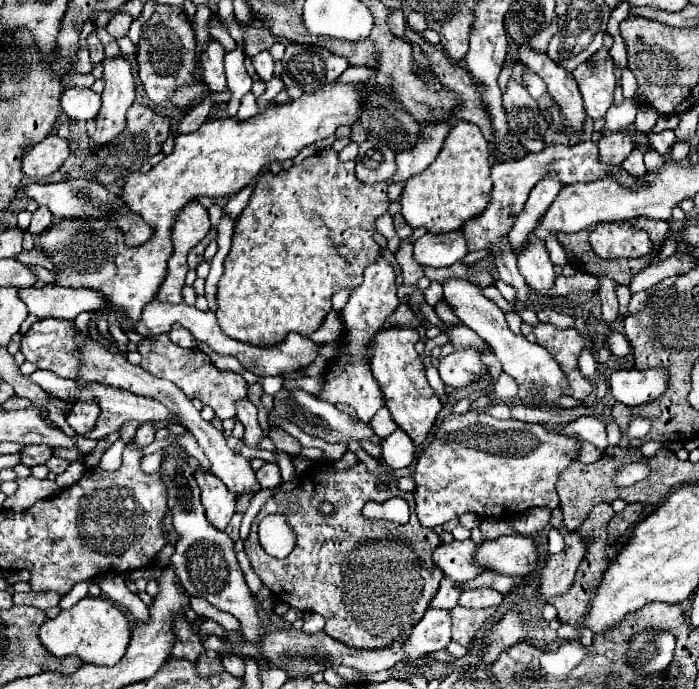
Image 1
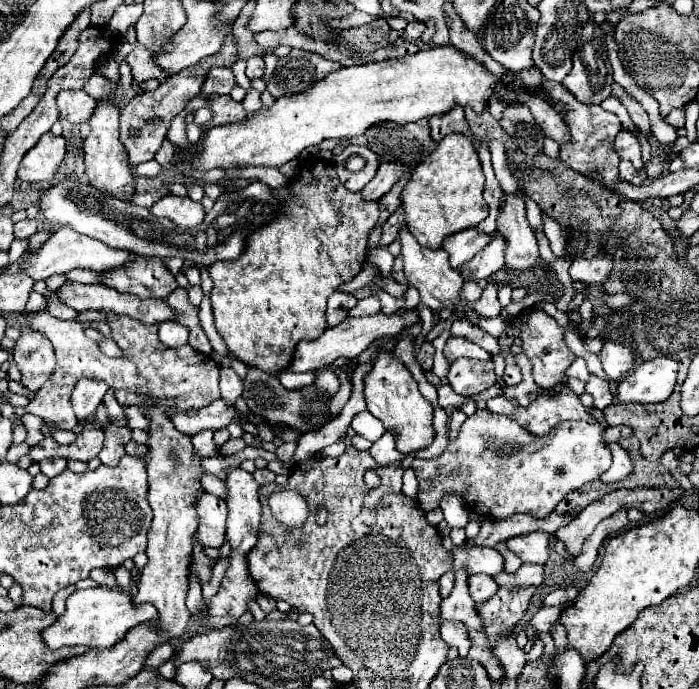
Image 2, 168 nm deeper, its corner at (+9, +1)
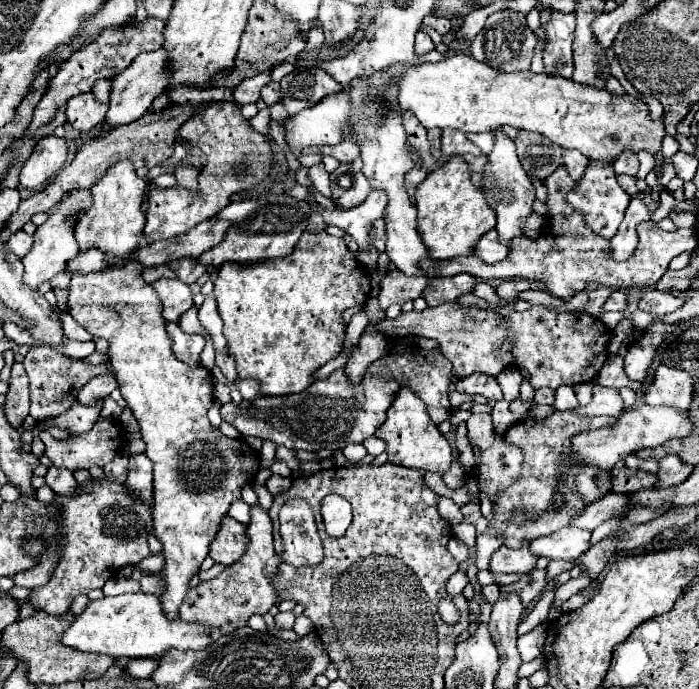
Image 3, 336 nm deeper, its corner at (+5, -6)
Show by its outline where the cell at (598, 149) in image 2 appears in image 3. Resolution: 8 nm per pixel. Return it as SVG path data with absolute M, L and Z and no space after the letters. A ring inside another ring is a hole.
M590 161L590 165L588 165L586 173L582 175L582 179L578 181L576 189L570 191L566 199L576 211L584 213L588 227L592 231L596 231L598 235L602 235L604 239L612 239L616 235L616 229L622 223L624 211L626 211L628 201L630 201L626 191L622 191L622 187L618 185L614 169L604 161Z

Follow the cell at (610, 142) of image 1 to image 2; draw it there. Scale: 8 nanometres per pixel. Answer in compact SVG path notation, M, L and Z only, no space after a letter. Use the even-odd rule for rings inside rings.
M620 130L616 140L614 140L614 148L620 156L620 160L630 160L634 164L634 168L642 168L642 154L640 154L640 142L638 138L630 132L630 130Z

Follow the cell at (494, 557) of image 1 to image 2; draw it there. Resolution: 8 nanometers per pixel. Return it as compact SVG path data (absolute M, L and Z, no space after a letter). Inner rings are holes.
M546 532L514 536L504 544L510 552L514 552L522 562L528 564L546 564L550 556L550 534Z

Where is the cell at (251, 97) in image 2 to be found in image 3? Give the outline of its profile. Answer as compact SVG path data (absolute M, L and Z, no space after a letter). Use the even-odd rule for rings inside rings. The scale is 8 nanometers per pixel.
M262 109L258 111L258 115L254 119L250 119L250 125L262 133L262 135L268 135L270 133L270 111L268 109Z

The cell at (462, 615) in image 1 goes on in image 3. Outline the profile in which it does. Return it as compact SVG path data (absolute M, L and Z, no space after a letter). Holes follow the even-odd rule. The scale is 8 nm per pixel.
M534 569L528 575L522 575L520 581L516 581L512 585L506 585L506 587L500 587L500 589L502 589L502 593L510 593L510 591L520 593L522 603L526 607L526 605L530 605L532 601L536 601L540 597L540 593L544 591L546 585L548 585L546 571L544 569Z

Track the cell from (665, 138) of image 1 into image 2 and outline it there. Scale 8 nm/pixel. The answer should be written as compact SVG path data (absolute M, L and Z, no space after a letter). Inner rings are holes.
M612 84L612 94L626 106L626 110L628 110L632 122L636 124L636 128L638 128L640 132L644 132L646 136L652 136L652 126L650 126L650 120L648 120L646 110L644 110L634 98L630 98L630 96L622 90L622 86L618 86L618 84Z

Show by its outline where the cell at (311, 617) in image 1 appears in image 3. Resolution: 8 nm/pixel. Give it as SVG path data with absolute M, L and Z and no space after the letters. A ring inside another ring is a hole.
M300 615L300 617L296 617L294 631L296 631L300 637L304 637L304 635L308 635L308 633L314 631L314 625L312 625L312 621L310 621L306 615Z

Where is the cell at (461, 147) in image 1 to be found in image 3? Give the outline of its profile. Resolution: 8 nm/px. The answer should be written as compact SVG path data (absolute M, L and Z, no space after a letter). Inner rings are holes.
M460 155L450 157L442 167L428 173L428 177L418 185L416 189L416 209L418 209L418 233L422 235L422 241L426 247L430 247L432 259L452 259L458 255L474 255L478 239L496 227L496 215L488 207L482 189L474 187L470 181L470 171L466 161Z

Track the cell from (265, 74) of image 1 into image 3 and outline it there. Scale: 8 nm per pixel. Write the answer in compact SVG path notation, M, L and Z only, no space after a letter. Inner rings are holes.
M270 83L268 87L262 89L262 101L266 103L266 107L272 107L276 103L282 103L282 91Z

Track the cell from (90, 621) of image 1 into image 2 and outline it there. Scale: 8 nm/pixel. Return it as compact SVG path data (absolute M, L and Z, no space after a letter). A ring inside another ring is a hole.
M88 588L76 590L66 600L66 612L56 618L56 622L42 632L48 648L58 650L62 646L86 646L86 648L112 648L122 640L122 636L136 624L156 620L158 612L152 604L142 604L136 608L132 598L122 594L120 590L108 588Z

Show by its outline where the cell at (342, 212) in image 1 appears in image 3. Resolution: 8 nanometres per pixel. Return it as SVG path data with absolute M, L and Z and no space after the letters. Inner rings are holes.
M304 231L294 251L282 259L266 259L248 267L224 263L216 275L214 297L218 303L218 313L224 321L228 349L236 359L238 377L258 379L262 395L278 397L304 391L310 383L314 383L316 369L340 353L346 337L342 313L350 307L366 303L370 297L370 277L356 261L354 253L346 247L344 239L332 237L326 231L318 235Z

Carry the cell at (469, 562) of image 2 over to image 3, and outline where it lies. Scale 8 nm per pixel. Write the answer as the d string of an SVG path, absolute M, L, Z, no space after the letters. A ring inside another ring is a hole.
M524 541L520 549L502 547L492 555L490 571L492 573L530 573L536 567L538 557L530 551L530 543Z

